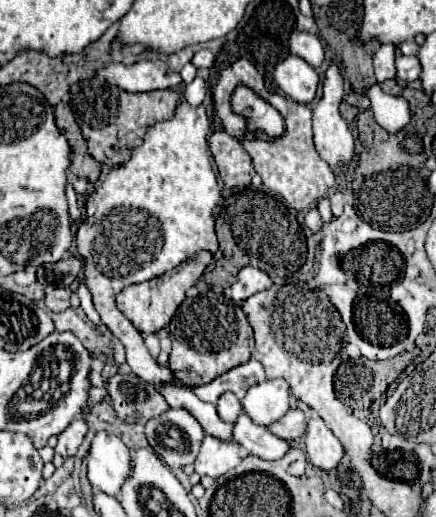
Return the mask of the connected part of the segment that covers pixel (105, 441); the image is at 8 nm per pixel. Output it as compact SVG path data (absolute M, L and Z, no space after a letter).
M97 432L87 454L87 478L93 490L117 496L131 474L131 450L113 434Z

